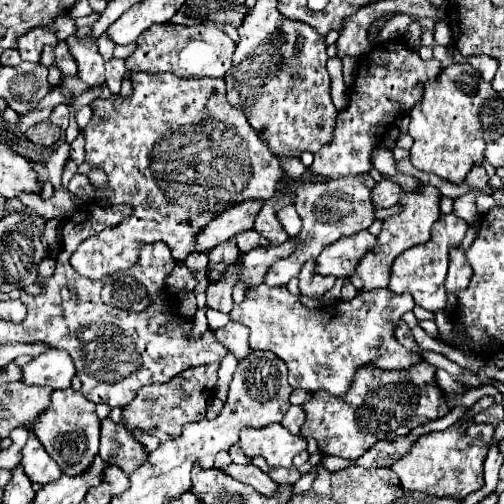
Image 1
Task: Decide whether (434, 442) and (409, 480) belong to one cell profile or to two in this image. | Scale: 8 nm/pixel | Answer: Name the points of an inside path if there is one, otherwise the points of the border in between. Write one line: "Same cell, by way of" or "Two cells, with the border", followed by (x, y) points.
Same cell, by way of (415, 457)

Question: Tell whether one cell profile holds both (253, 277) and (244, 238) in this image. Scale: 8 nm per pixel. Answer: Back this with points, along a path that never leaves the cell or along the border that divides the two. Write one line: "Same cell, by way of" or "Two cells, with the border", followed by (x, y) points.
Two cells, with the border (242, 254), (248, 253), (248, 251), (251, 250), (255, 250), (256, 247), (266, 248), (269, 244)

